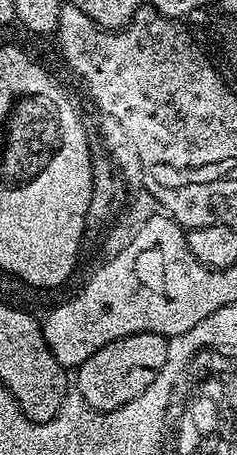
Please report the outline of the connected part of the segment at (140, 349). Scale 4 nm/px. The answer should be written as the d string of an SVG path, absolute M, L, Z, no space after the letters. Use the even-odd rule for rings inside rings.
M129 334L112 340L112 344L104 344L100 352L92 352L92 356L77 367L76 389L96 411L119 410L124 404L136 400L136 396L140 396L140 392L144 392L144 388L156 380L160 368L164 368L164 360L168 360L168 339L165 334Z

